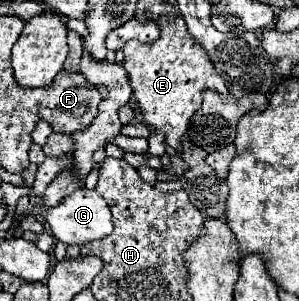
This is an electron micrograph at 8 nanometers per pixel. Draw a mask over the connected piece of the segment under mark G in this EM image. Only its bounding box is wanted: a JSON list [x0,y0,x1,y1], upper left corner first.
[47,187,113,245]

